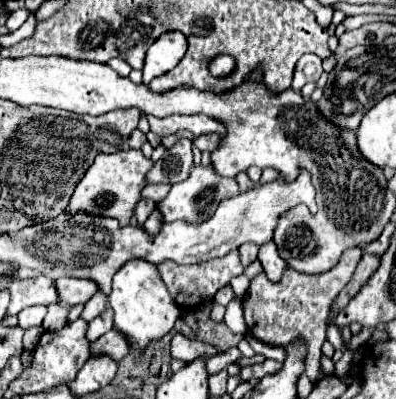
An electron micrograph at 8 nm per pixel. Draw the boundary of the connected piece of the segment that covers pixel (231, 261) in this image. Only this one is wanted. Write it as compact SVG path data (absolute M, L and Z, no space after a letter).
M231 251L225 257L219 259L209 259L203 263L195 263L195 265L177 265L175 261L165 261L159 265L159 273L171 293L171 297L175 299L175 303L185 309L185 311L193 311L197 305L201 305L203 301L213 299L213 295L217 293L219 287L227 285L233 277L243 273L243 267L239 263L239 253Z

